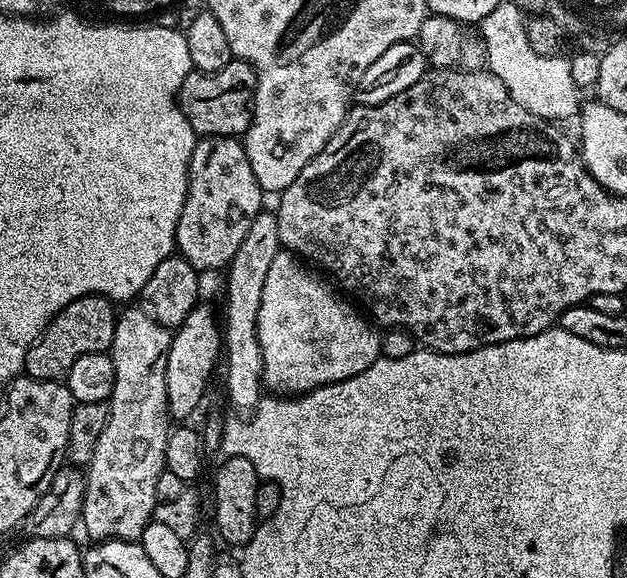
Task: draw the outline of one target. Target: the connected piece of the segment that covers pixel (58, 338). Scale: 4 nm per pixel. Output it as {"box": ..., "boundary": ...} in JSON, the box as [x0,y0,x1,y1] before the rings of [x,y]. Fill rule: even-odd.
{"box":[24,297,117,381],"boundary":[[[80,297],[67,303],[67,307],[50,319],[40,339],[27,351],[24,372],[35,379],[64,381],[71,371],[71,363],[75,363],[79,355],[109,353],[112,350],[117,318],[114,302],[107,297]]]}

